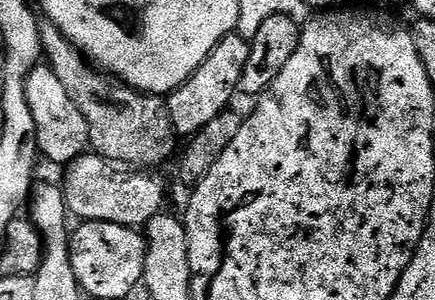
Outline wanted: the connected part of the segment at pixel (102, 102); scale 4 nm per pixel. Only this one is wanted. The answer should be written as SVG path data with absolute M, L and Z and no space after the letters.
M45 21L40 28L44 58L52 67L54 76L62 80L70 100L78 104L88 125L88 145L91 153L129 168L160 168L172 158L178 135L167 109L156 107L157 99L145 96L118 78L113 78L92 65L83 50L74 45L52 22Z

